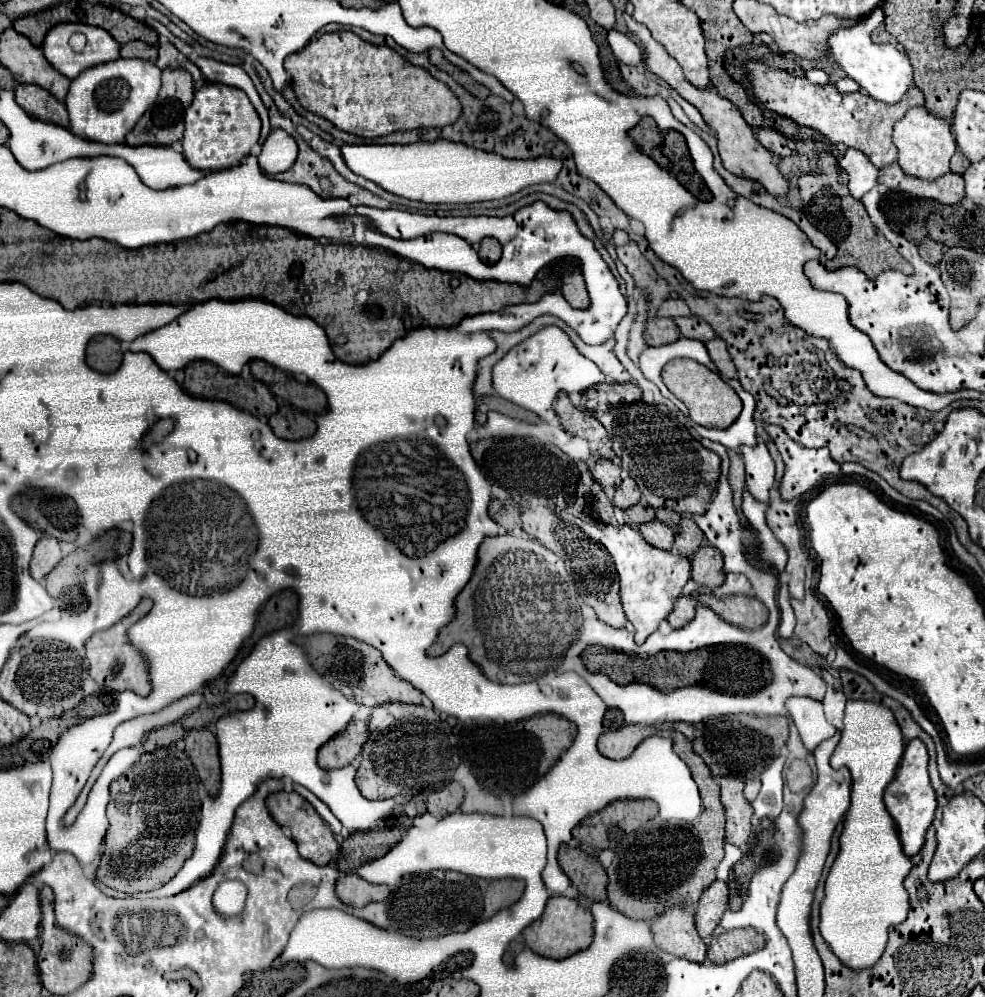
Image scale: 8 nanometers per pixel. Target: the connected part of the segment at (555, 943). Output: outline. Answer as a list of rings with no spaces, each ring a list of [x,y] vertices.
[[[562,895],[550,897],[542,917],[524,931],[526,945],[534,953],[548,957],[548,959],[564,959],[564,957],[570,957],[578,951],[584,951],[584,949],[590,947],[592,937],[594,937],[592,913],[588,909],[584,909],[576,899],[568,899],[568,897],[562,897]]]

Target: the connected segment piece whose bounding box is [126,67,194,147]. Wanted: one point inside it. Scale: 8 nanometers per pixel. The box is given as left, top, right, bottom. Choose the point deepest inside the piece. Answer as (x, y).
(163, 124)

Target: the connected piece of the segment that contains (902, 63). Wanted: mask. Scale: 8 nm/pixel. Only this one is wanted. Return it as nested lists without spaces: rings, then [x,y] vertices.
[[[878,9],[864,23],[858,23],[856,27],[850,27],[850,29],[840,29],[838,33],[830,35],[830,39],[828,39],[830,59],[834,59],[846,71],[848,77],[858,81],[860,87],[870,93],[870,97],[874,97],[878,101],[884,101],[888,105],[894,105],[914,85],[912,65],[910,65],[910,59],[908,59],[908,55],[904,51],[898,51],[891,44],[876,45],[870,39],[872,29],[880,21],[884,21],[884,13]]]

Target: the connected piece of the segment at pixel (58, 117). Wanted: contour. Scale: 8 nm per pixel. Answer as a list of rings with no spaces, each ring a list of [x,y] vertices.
[[[18,85],[14,95],[16,95],[16,103],[30,117],[68,127],[68,111],[66,111],[64,103],[60,103],[46,89],[36,87],[36,85]]]

